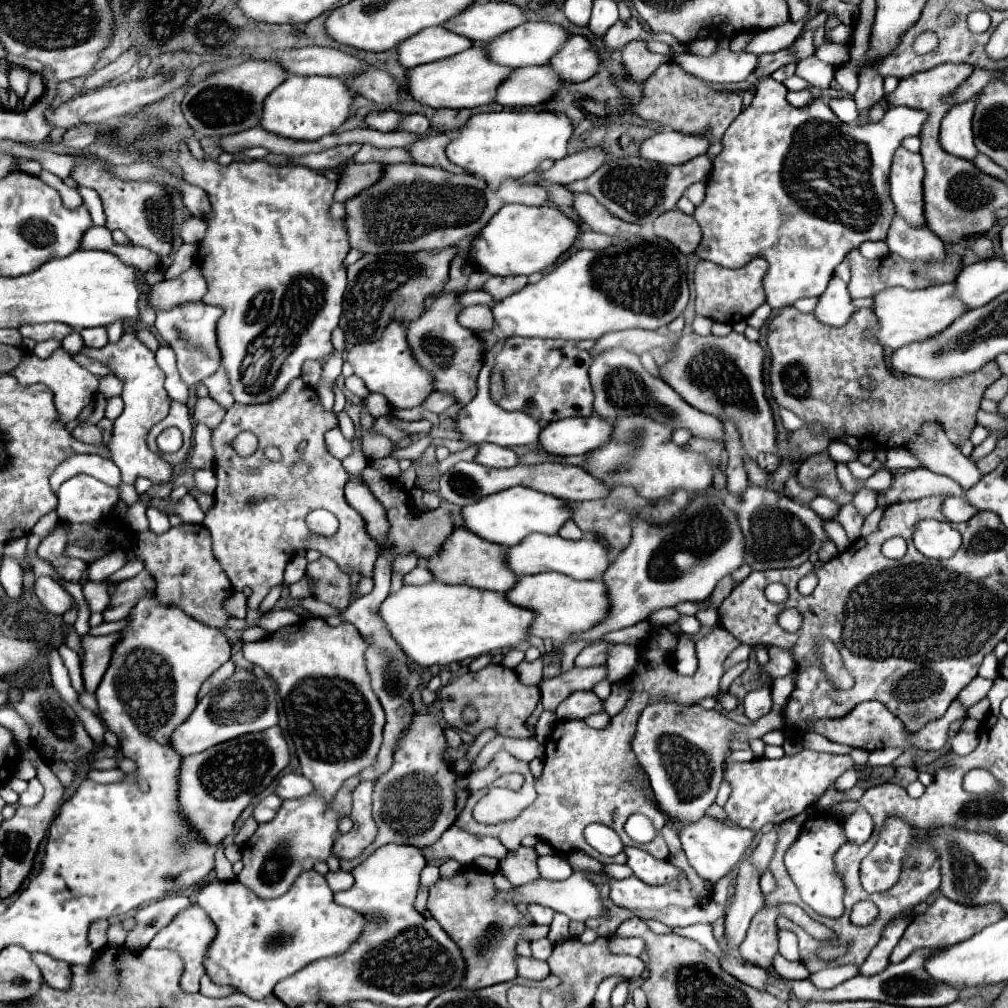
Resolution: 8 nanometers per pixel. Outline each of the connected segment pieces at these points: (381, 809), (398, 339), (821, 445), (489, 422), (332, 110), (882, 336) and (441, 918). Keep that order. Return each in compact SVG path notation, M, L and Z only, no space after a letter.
M414 714L414 722L394 752L392 768L374 784L374 820L378 824L378 836L374 844L370 844L358 856L360 860L368 858L376 848L390 842L412 846L434 844L442 832L454 824L458 812L464 808L468 796L474 790L492 784L496 778L508 772L520 772L524 778L530 776L528 764L512 758L505 751L496 754L488 768L470 776L458 776L444 764L444 750L446 738L438 718L432 714Z
M388 324L384 336L372 344L356 344L350 348L346 360L354 366L358 378L364 380L370 392L378 392L386 396L392 408L414 408L420 406L426 396L434 390L436 376L432 372L424 372L416 360L412 360L412 350L406 340L406 324Z
M794 306L784 308L770 322L770 382L776 402L802 420L822 422L826 428L822 438L812 438L808 430L790 432L790 442L800 450L800 454L782 458L782 466L772 472L774 482L786 482L792 474L792 462L804 462L808 456L824 452L836 436L858 452L904 446L908 440L918 438L916 432L928 420L938 420L956 446L962 438L970 436L976 426L976 412L984 390L1002 376L998 364L992 360L984 364L984 368L948 382L920 380L918 376L898 378L884 364L880 344L864 336L872 324L876 324L872 310L860 308L844 328L830 330L830 326L820 324L814 314L798 312Z
M498 340L498 344L495 344L485 355L483 367L477 378L476 398L468 406L464 406L464 410L460 410L460 414L456 418L456 430L462 434L462 440L472 442L472 444L492 442L492 444L508 446L508 448L526 446L526 444L538 444L538 436L542 432L542 426L538 424L536 418L528 416L526 412L508 412L508 410L500 408L496 402L492 402L492 398L490 398L490 373L494 365L495 357L500 352L502 346L504 346L504 340Z
M290 76L266 98L262 128L292 140L318 140L348 120L352 102L354 92L336 76Z
M940 284L926 290L906 290L906 288L888 288L874 296L876 302L876 316L878 316L878 328L872 332L872 336L884 346L884 348L900 348L904 344L914 344L920 340L930 340L936 336L936 332L942 332L952 320L958 320L968 312L968 308L954 296L956 284Z
M476 866L462 868L456 876L452 876L452 880L440 878L430 888L428 912L458 944L466 962L464 984L460 984L460 988L486 988L516 978L518 942L534 942L548 936L548 926L536 926L528 922L526 916L516 908L516 904L500 904L496 900L496 892L498 890L492 882L492 874L482 872Z

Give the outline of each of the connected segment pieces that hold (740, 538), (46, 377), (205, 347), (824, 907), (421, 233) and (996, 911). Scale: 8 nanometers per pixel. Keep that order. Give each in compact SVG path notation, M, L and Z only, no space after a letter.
M708 494L692 496L688 506L684 508L684 514L676 516L674 520L662 526L650 524L642 516L632 516L632 542L620 554L616 554L608 572L604 572L604 582L608 586L608 594L612 600L610 616L602 624L592 628L592 632L588 630L582 636L574 638L574 642L600 640L604 634L612 630L628 628L646 620L652 612L660 608L674 608L680 602L702 602L712 594L712 590L724 576L730 576L742 564L744 564L744 534L740 532L736 514L724 504L720 496L708 496Z
M62 346L56 348L52 352L52 356L44 358L44 360L38 358L38 356L34 356L34 354L26 354L26 358L22 360L22 364L18 368L14 368L10 374L16 376L20 380L20 384L38 384L38 382L46 384L54 392L54 396L56 396L54 398L56 410L58 410L58 414L60 414L60 418L64 422L70 422L70 420L78 418L78 414L82 412L82 408L96 394L98 384L102 380L102 376L94 376L86 368L82 368L80 364L76 364L74 358L72 358L72 354L68 354Z
M188 302L174 306L170 310L154 308L154 312L158 318L158 334L170 348L174 348L178 372L188 388L198 386L204 378L208 378L212 372L220 368L220 348L216 344L216 324L224 314L220 306L210 306L204 302Z
M816 810L806 824L802 826L802 832L798 840L788 848L786 852L786 868L790 870L790 878L800 890L802 900L818 914L828 918L838 918L844 912L844 882L842 880L824 880L824 866L834 866L834 854L836 850L846 844L846 836L842 830L842 822L824 810Z
M388 164L376 186L346 202L344 220L350 246L364 254L420 252L444 248L478 234L506 204L544 206L546 200L548 192L542 186L522 186L516 180L504 180L498 190L490 190L484 180L470 174L452 174L436 166L420 164Z
M938 898L934 906L930 906L926 910L926 914L922 914L920 918L916 918L904 932L904 936L900 938L898 946L894 948L890 962L902 962L904 958L908 958L914 950L918 948L938 948L938 946L952 946L958 944L962 940L972 938L976 932L980 932L982 928L986 928L988 924L994 924L996 920L1002 920L1006 914L1002 912L1002 908L998 904L984 904L984 906L964 906L964 904L956 904L948 898Z

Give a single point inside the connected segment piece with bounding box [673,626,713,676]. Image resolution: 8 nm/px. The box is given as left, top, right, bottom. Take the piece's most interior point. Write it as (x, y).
(685, 662)

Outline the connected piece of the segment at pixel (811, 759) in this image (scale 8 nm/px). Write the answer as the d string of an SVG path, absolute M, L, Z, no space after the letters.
M802 748L796 756L784 756L780 760L756 758L750 762L738 762L726 768L726 778L732 784L732 794L724 804L728 818L742 828L758 832L766 822L780 824L812 806L834 782L846 772L860 768L850 756L826 754Z

